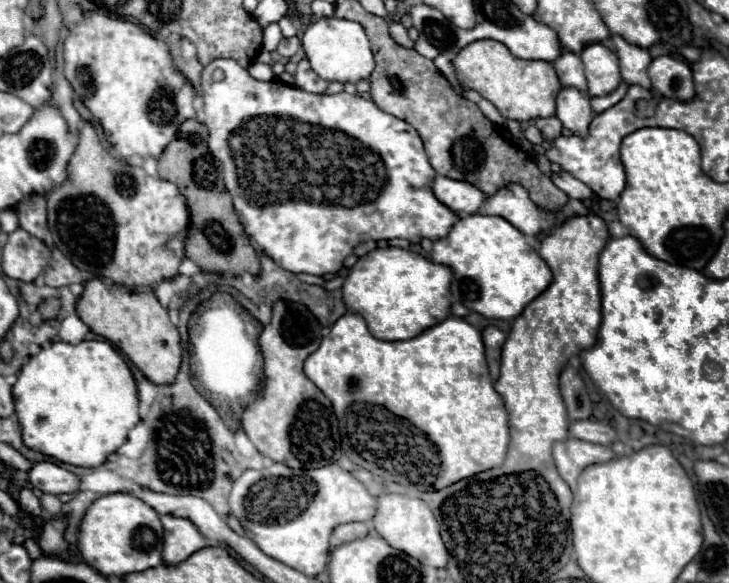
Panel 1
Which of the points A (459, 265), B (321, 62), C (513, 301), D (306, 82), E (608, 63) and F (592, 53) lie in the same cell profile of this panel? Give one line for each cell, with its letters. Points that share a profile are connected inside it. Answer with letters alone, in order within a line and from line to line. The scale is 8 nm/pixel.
A C
B
D
E F

